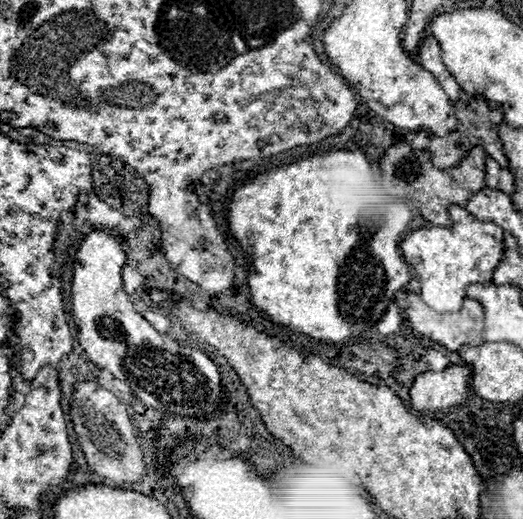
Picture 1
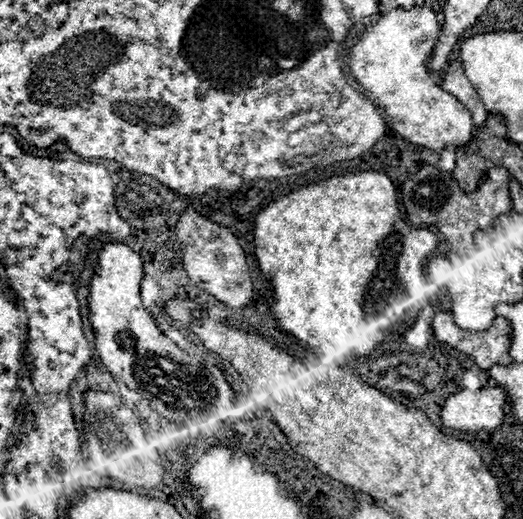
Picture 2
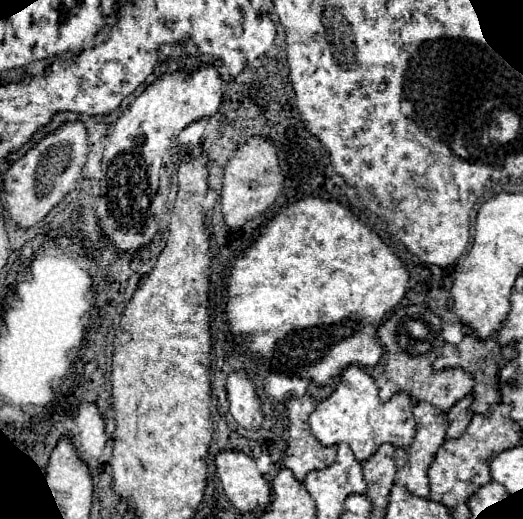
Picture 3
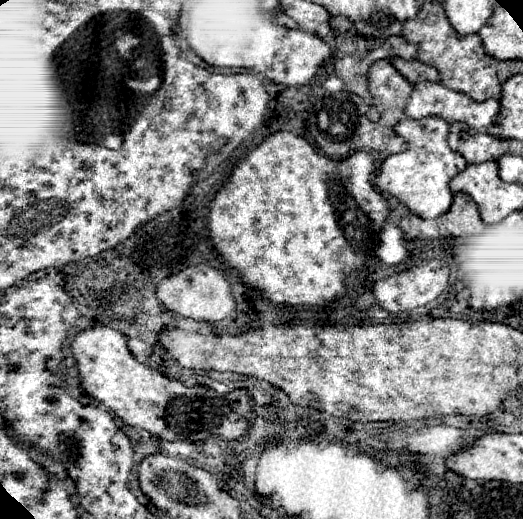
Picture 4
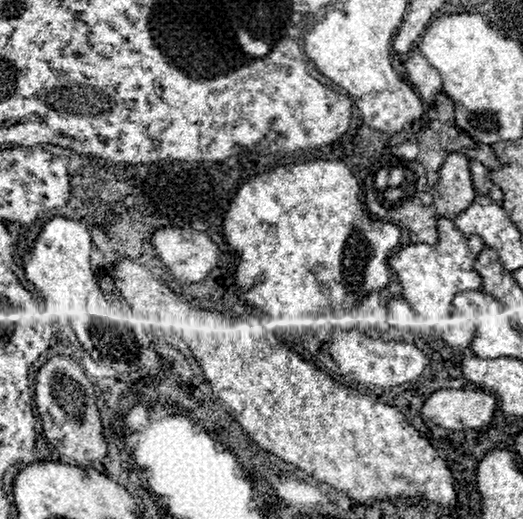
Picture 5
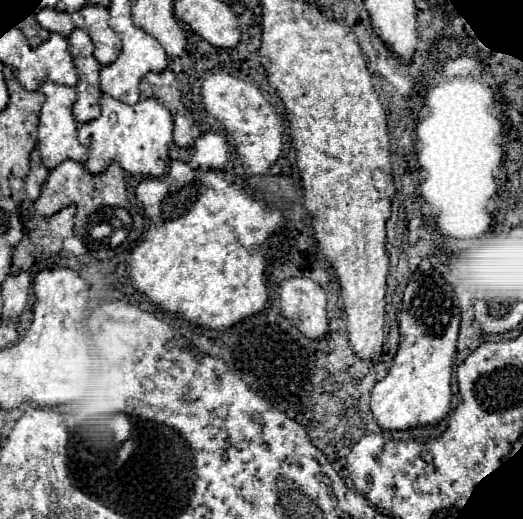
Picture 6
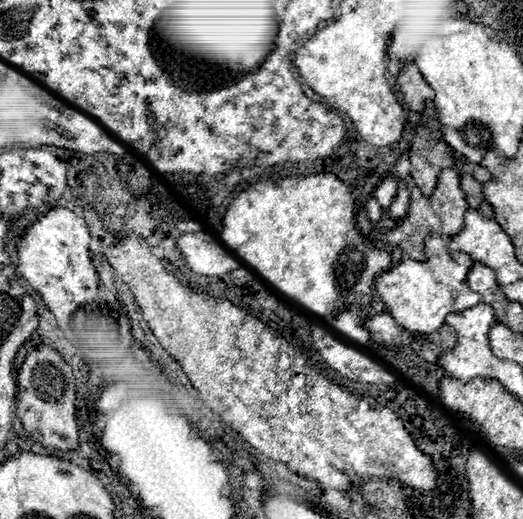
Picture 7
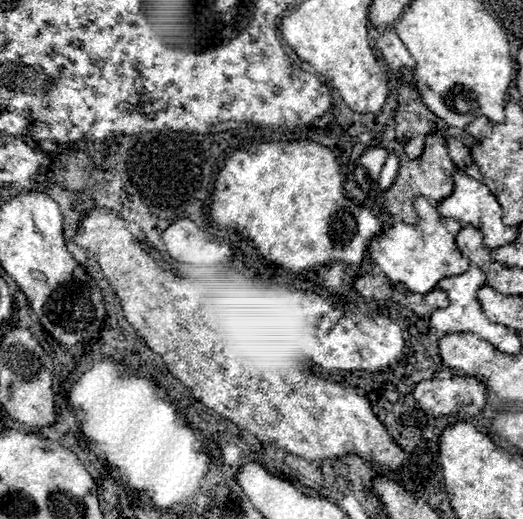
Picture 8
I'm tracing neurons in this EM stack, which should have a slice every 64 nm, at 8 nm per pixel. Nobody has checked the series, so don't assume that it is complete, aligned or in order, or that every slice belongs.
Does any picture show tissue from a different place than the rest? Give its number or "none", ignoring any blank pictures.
none

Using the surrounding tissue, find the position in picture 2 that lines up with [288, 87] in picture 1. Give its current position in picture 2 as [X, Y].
[316, 109]

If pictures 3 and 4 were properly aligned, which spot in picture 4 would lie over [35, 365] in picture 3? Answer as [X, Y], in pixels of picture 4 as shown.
[391, 498]

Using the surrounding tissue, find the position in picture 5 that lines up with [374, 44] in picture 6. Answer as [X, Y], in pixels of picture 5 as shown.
[322, 495]

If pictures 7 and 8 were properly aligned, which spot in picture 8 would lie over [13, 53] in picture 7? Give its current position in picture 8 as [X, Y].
[3, 22]

